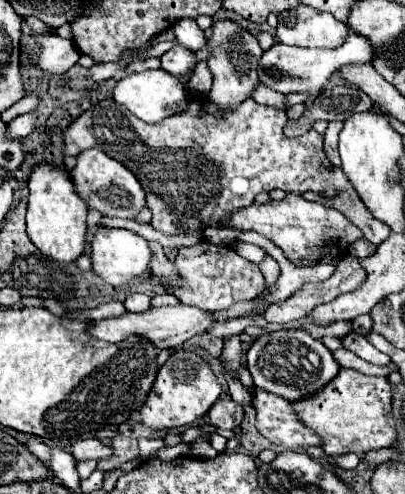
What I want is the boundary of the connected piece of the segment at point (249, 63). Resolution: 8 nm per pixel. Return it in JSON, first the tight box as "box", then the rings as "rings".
{"box":[207,19,263,107],"rings":[[[217,19],[211,27],[211,37],[207,41],[209,57],[207,65],[213,73],[213,87],[209,91],[209,99],[217,103],[219,107],[237,107],[241,101],[245,101],[253,87],[257,85],[257,65],[263,55],[263,49],[259,47],[259,41],[255,35],[251,35],[247,29],[243,29],[233,19]]]}

